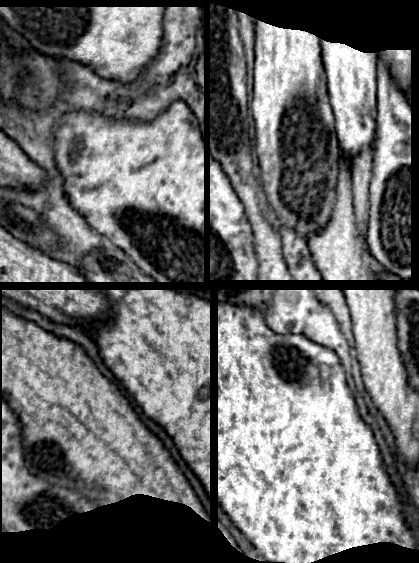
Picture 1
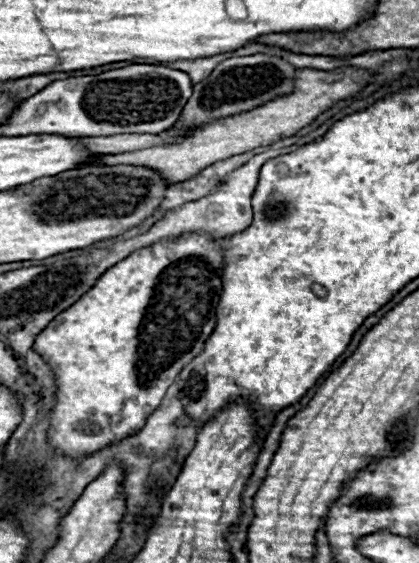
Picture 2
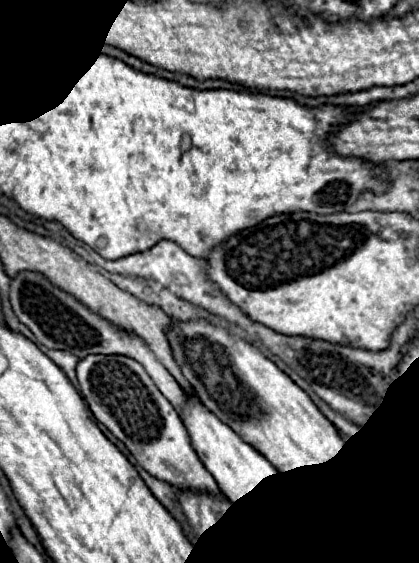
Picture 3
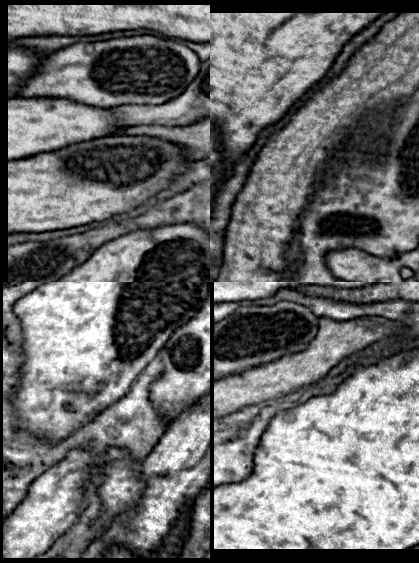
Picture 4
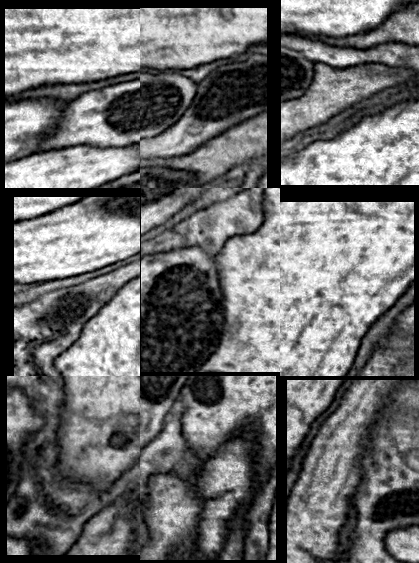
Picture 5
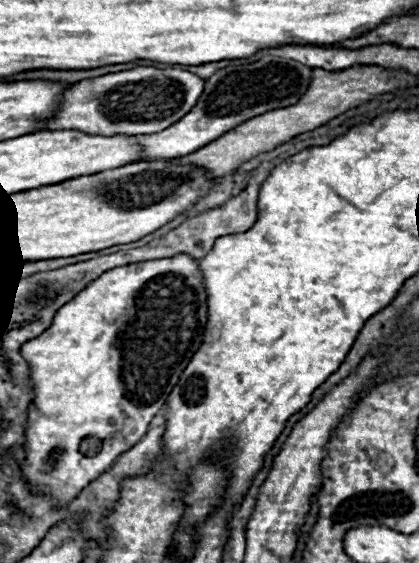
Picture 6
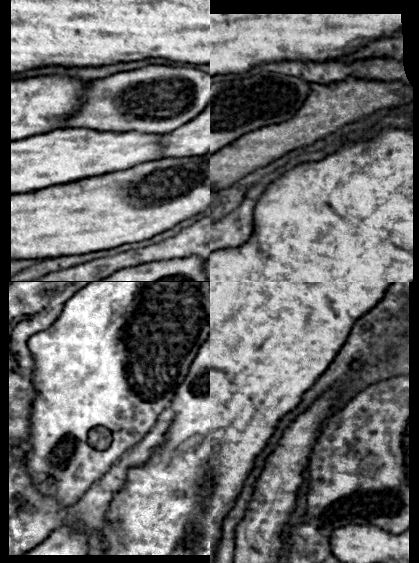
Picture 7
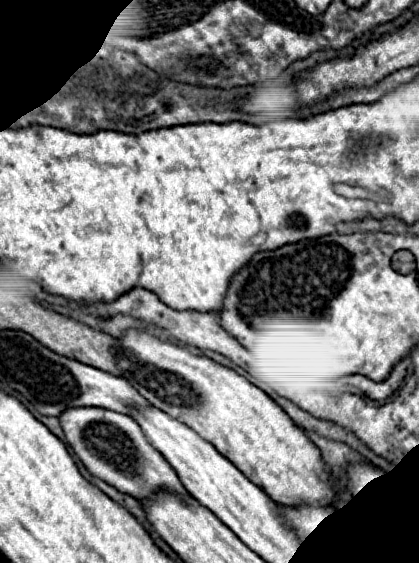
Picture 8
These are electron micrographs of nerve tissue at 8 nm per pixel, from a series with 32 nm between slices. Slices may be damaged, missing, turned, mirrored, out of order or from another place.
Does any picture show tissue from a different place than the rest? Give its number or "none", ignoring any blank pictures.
none

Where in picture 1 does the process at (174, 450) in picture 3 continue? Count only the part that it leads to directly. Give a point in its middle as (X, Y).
(403, 230)

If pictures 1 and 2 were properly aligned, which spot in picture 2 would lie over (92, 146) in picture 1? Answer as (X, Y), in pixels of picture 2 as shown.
(84, 412)

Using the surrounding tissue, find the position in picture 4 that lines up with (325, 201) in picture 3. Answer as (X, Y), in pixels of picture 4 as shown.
(185, 341)

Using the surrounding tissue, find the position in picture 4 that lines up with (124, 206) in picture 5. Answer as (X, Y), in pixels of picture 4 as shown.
(100, 168)

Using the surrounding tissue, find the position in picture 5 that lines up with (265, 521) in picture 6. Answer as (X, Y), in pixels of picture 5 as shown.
(299, 522)

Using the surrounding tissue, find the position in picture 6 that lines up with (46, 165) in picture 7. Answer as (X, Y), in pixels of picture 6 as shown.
(35, 166)

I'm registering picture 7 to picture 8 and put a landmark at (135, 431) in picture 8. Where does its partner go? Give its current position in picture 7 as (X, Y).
(157, 127)

